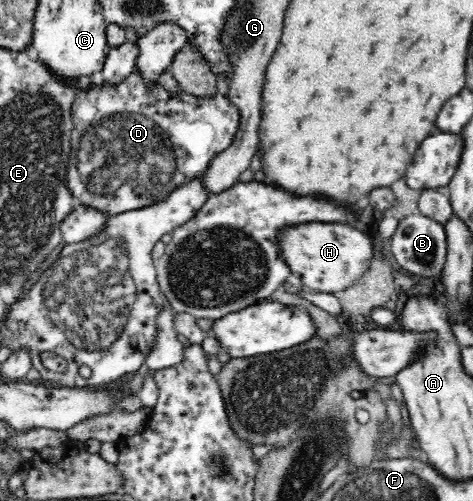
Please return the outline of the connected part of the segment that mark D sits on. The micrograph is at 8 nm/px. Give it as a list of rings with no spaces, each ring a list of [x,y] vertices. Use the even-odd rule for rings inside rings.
[[[132,72],[122,83],[118,85],[101,86],[90,88],[87,92],[80,92],[71,107],[72,119],[75,123],[71,133],[71,155],[67,169],[67,186],[72,192],[76,203],[92,206],[100,212],[108,214],[108,216],[116,216],[126,211],[133,211],[141,208],[148,208],[154,203],[168,198],[170,191],[178,185],[182,185],[194,177],[202,177],[206,173],[212,159],[221,151],[224,151],[229,145],[232,145],[236,132],[240,127],[240,110],[229,100],[222,96],[219,92],[214,97],[204,100],[196,96],[188,95],[182,91],[179,97],[170,96],[170,93],[164,89],[161,84],[152,86],[149,90],[144,86],[142,78],[138,72]]]

